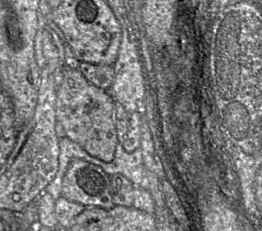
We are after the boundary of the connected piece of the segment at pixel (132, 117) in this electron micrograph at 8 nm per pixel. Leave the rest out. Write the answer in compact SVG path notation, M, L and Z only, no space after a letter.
M115 102L114 123L117 137L123 149L133 152L140 146L142 118L139 112L127 111L122 104Z

